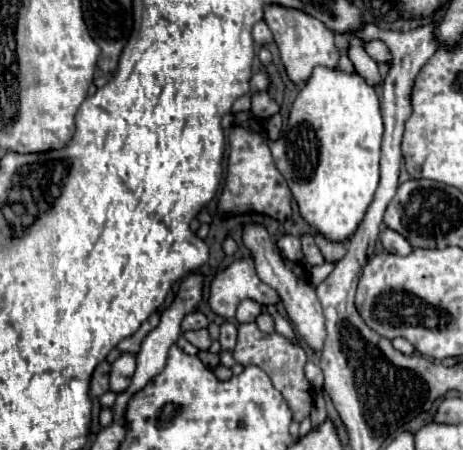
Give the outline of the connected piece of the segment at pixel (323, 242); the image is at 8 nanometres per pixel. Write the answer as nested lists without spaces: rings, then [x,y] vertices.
[[[315,233],[315,243],[327,261],[339,261],[339,259],[343,259],[343,255],[347,251],[341,241],[329,241],[321,233]]]

